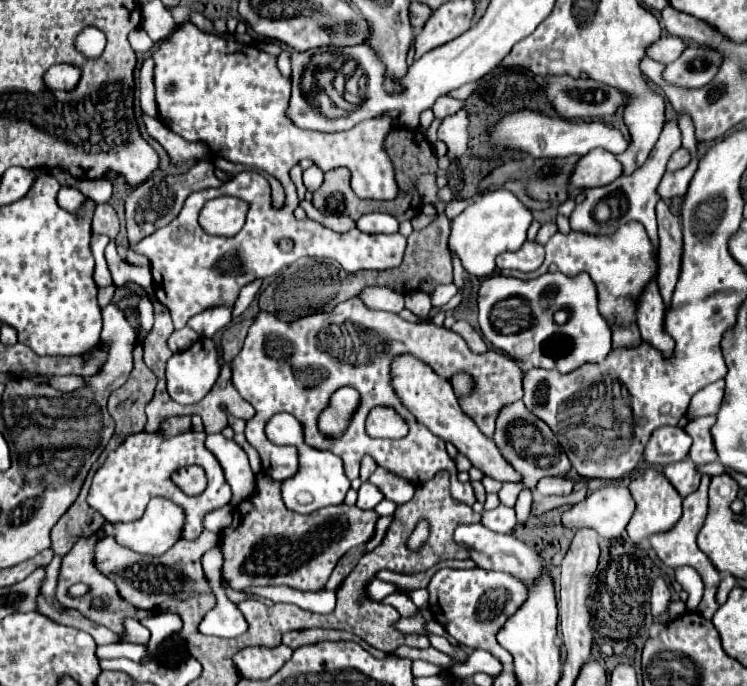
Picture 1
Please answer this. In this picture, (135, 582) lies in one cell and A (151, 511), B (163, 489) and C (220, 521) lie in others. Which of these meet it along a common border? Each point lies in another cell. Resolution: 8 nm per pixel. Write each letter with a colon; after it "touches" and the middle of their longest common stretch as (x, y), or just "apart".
A: touches (133, 550)
B: touches (193, 539)
C: touches (211, 530)

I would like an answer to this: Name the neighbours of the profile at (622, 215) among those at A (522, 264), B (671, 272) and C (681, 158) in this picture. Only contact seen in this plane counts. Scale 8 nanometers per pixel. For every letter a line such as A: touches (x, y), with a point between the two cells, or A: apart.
A: apart
B: touches (657, 225)
C: touches (670, 156)

